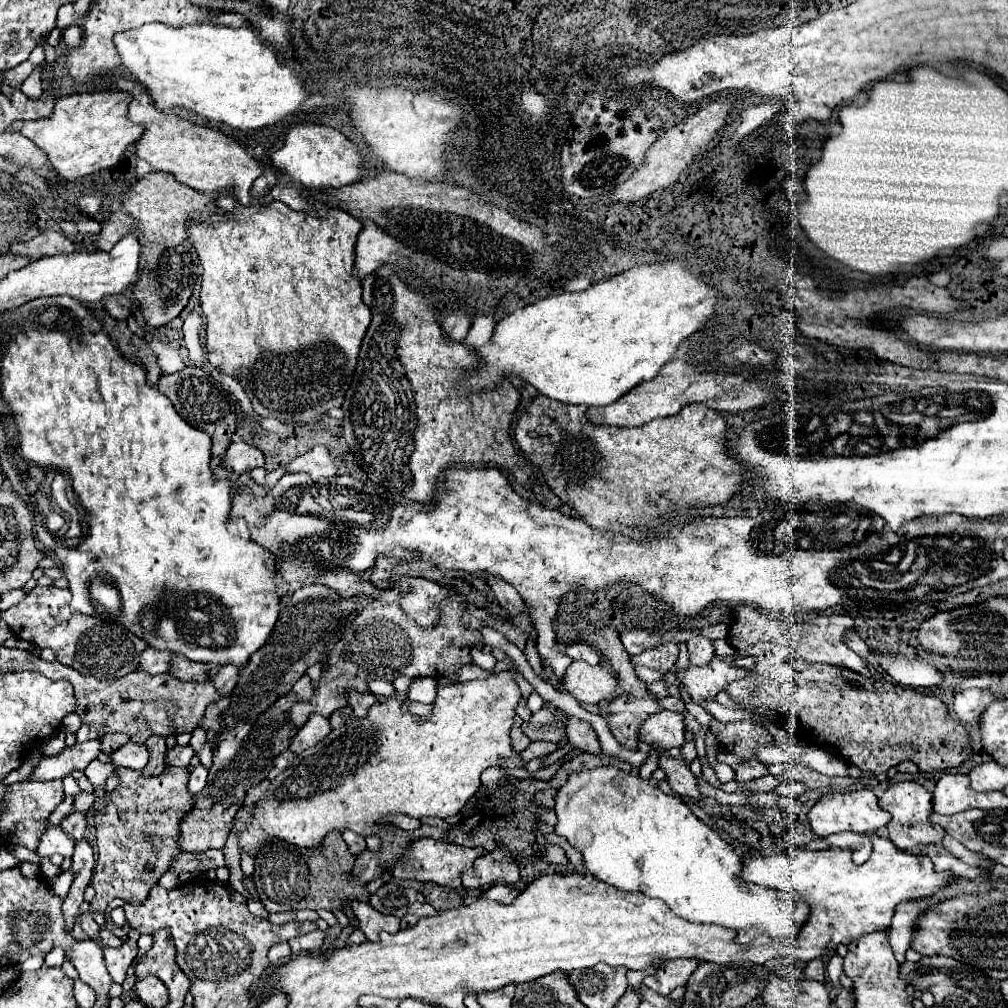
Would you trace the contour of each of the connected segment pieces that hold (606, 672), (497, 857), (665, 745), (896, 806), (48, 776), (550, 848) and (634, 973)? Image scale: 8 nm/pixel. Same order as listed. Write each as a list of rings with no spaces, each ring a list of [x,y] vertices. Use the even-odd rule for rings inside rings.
[[[575,660],[563,678],[563,688],[577,698],[577,702],[599,704],[601,700],[617,698],[617,676],[607,664],[587,664]]]
[[[497,848],[475,860],[475,864],[461,874],[465,888],[487,890],[493,884],[515,884],[519,880],[519,866],[505,848]]]
[[[661,710],[657,714],[651,714],[639,728],[639,738],[645,740],[653,750],[665,752],[671,750],[671,746],[681,748],[685,743],[685,724],[683,714]]]
[[[897,782],[891,784],[879,798],[879,806],[891,814],[891,822],[887,824],[889,840],[899,850],[913,850],[919,844],[935,844],[941,842],[945,830],[939,824],[929,820],[931,814],[931,794],[917,782]]]
[[[99,738],[83,744],[75,744],[71,748],[65,748],[57,756],[45,756],[39,766],[35,768],[31,778],[37,780],[53,780],[53,778],[65,778],[73,770],[85,770],[85,766],[95,760],[101,754],[101,742]]]
[[[537,825],[535,826],[535,836],[536,836],[536,841],[543,845],[546,849],[545,851],[545,859],[550,863],[554,865],[564,865],[568,862],[568,859],[566,857],[565,851],[560,848],[557,845],[552,845],[549,843],[543,834],[540,833],[539,830],[537,830]]]
[[[647,968],[647,970],[631,970],[631,972],[627,972],[629,986],[633,986],[633,988],[641,986],[641,984],[643,984],[643,980],[645,980],[647,976],[651,976],[653,972],[655,972],[655,968]]]

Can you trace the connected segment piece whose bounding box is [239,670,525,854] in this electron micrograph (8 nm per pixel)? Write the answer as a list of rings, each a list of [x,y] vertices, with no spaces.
[[[499,672],[483,680],[457,682],[451,686],[439,686],[431,714],[417,720],[413,712],[405,708],[399,698],[379,698],[369,708],[365,720],[351,718],[341,728],[295,756],[289,768],[285,768],[261,798],[255,808],[253,824],[245,824],[239,836],[239,848],[257,854],[259,846],[267,838],[281,838],[301,848],[315,848],[331,830],[353,830],[361,836],[377,834],[377,826],[385,824],[389,814],[407,814],[413,818],[423,816],[455,816],[476,794],[481,786],[481,772],[489,766],[525,768],[523,758],[511,746],[511,728],[515,708],[521,700],[521,690],[513,680],[513,674]]]

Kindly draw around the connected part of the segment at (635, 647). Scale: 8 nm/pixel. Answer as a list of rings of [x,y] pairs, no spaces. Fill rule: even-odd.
[[[635,630],[625,632],[621,636],[621,642],[627,652],[631,656],[643,652],[645,648],[651,648],[651,646],[657,646],[661,642],[667,642],[669,638],[661,636],[661,634],[651,634],[647,630]]]

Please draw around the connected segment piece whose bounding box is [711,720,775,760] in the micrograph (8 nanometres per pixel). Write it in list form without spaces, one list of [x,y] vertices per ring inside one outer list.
[[[713,720],[711,730],[717,732],[719,742],[725,750],[733,752],[739,760],[755,756],[755,748],[759,744],[771,744],[775,738],[769,734],[765,726],[757,726],[751,722],[717,722]]]

